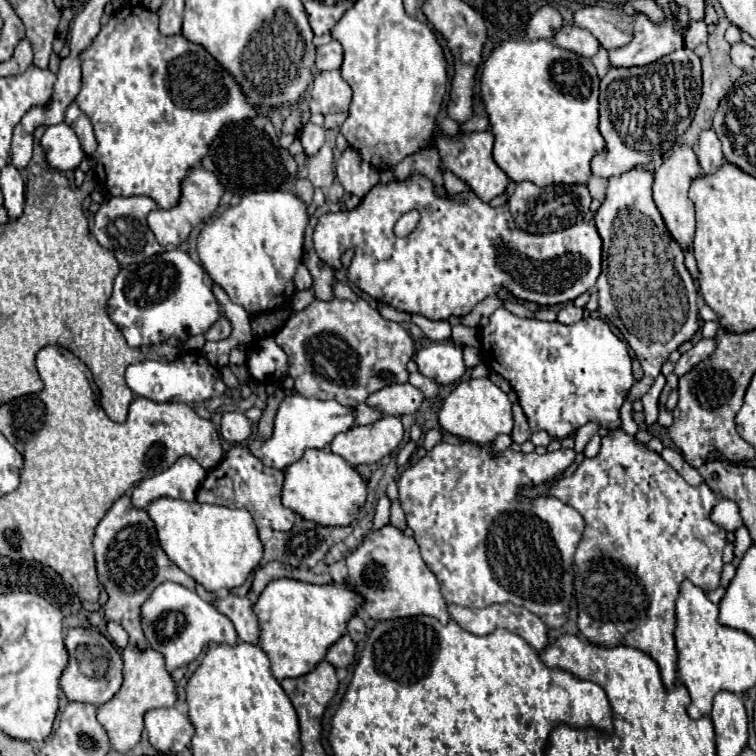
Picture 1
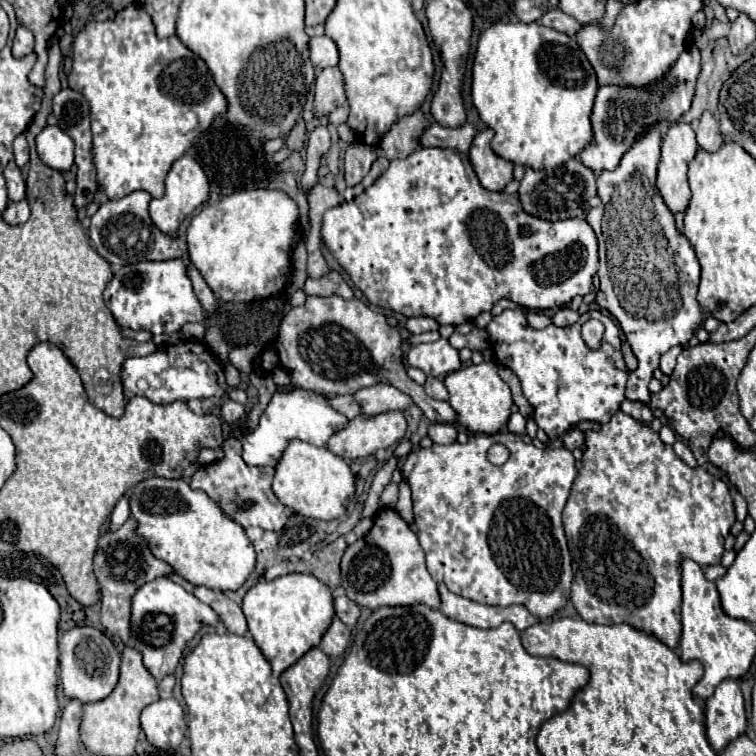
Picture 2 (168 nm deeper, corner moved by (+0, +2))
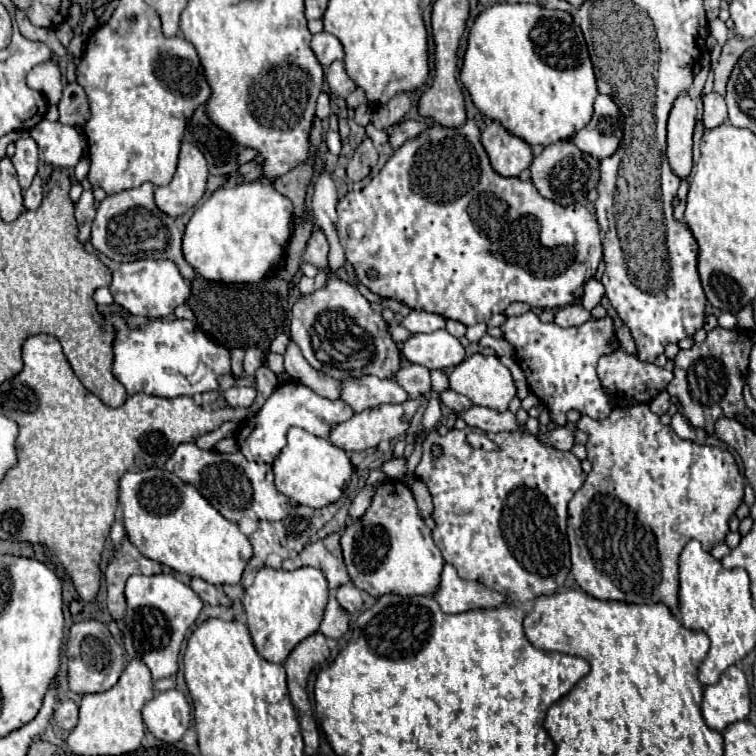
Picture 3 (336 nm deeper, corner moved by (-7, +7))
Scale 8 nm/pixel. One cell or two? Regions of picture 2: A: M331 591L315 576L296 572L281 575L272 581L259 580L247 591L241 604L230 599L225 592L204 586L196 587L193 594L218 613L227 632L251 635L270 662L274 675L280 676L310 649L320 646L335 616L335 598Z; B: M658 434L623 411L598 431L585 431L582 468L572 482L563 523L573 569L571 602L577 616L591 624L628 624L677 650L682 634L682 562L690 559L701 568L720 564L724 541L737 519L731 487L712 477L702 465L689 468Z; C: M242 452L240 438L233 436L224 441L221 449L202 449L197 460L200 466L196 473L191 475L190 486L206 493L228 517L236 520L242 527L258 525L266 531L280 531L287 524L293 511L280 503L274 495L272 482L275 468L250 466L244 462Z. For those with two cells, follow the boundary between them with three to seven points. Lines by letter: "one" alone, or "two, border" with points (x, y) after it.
A: two, border (241, 604), (240, 608), (245, 617), (249, 633)
B: one
C: two, border (221, 447), (223, 455), (220, 458), (200, 466)

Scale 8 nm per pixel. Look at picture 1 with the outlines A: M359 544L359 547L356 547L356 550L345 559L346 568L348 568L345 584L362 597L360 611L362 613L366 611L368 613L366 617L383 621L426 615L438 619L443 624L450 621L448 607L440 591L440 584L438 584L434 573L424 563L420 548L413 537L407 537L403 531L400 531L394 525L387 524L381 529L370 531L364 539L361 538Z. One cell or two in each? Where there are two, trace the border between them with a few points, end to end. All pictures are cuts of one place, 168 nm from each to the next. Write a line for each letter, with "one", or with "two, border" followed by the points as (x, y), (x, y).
A: one

